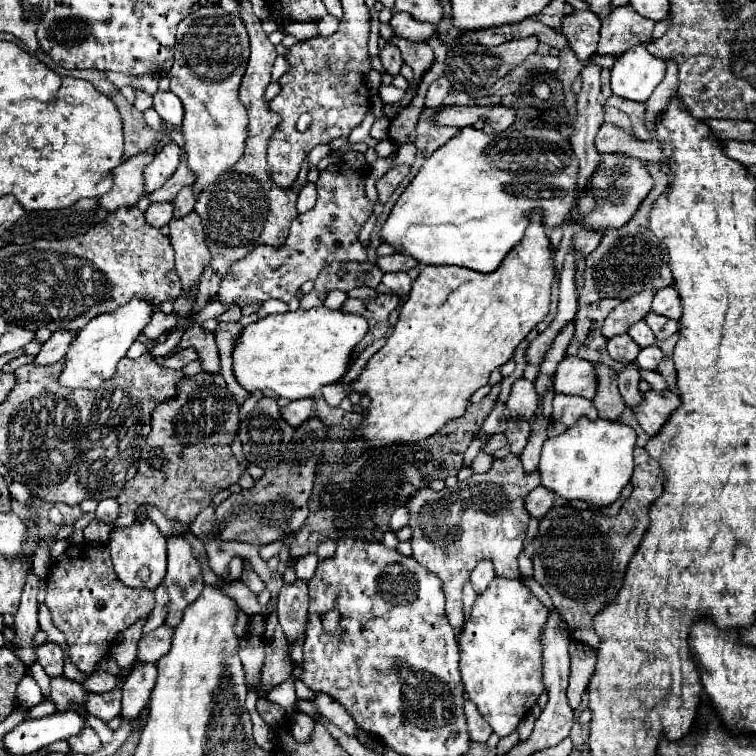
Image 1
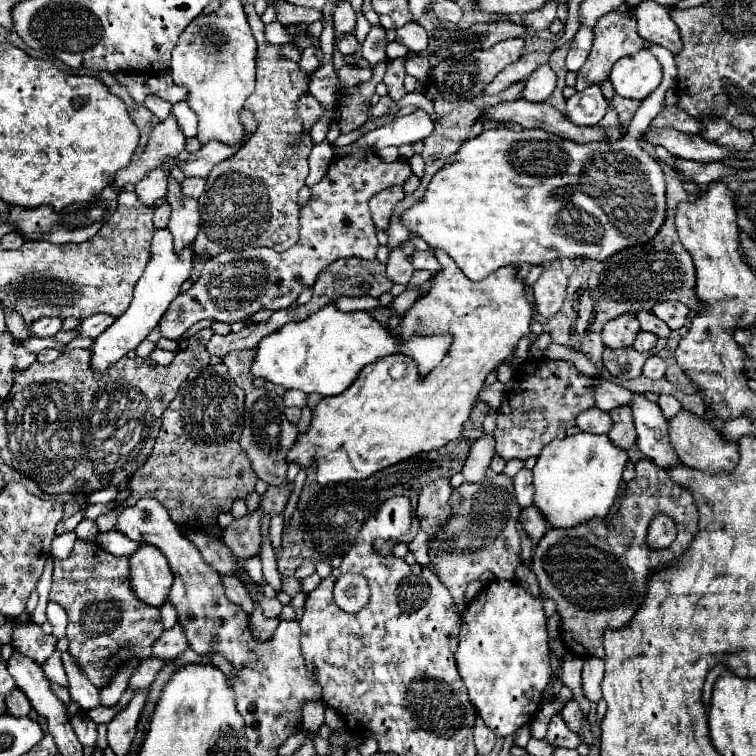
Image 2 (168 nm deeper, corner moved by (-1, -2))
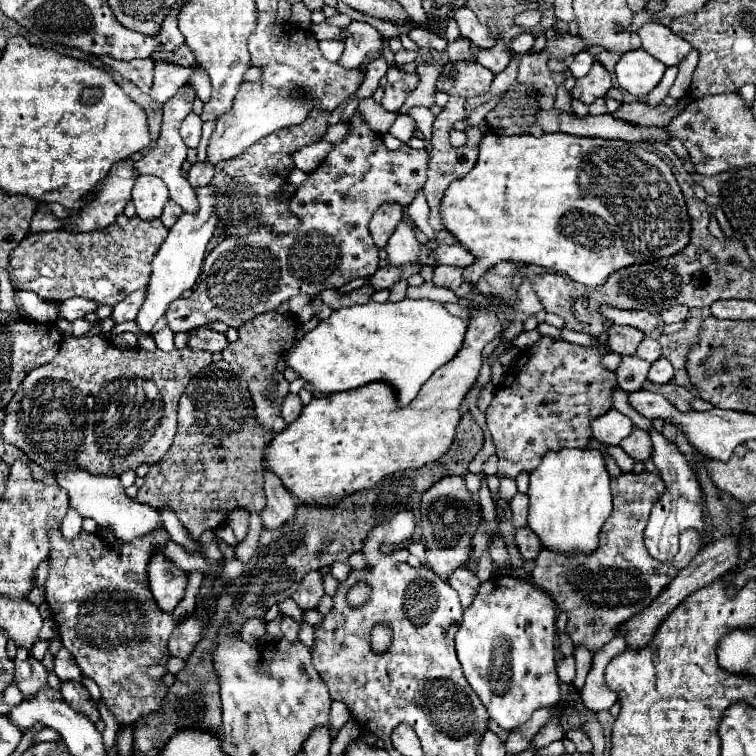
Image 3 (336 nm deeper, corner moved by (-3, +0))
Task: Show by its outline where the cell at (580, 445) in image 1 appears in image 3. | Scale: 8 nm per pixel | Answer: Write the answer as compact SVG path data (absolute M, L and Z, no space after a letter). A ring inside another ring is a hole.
M562 448L558 452L546 452L538 468L530 472L530 514L528 526L538 534L542 546L560 552L592 552L598 544L598 532L612 512L612 492L610 474L606 470L606 460L600 450L592 448Z

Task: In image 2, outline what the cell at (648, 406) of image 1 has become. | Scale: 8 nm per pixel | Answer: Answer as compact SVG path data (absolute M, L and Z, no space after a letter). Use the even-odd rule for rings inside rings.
M680 410L670 422L670 442L674 450L678 452L680 460L684 466L690 466L694 470L702 470L708 474L718 474L718 472L732 472L738 464L738 444L736 442L724 442L720 436L718 428L712 422L706 422L704 418L696 418L694 414Z

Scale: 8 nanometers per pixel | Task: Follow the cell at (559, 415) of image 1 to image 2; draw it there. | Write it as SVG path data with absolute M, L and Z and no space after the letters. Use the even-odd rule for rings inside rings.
M590 408L582 414L578 414L576 424L580 430L590 432L590 434L608 434L610 426L612 426L612 418L610 414L598 410L598 408Z

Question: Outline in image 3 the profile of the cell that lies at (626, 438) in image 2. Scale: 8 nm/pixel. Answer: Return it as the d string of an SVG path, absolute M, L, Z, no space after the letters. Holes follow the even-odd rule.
M634 426L634 430L630 432L630 436L620 442L620 448L622 448L630 458L634 458L634 460L638 460L638 462L648 460L650 454L652 454L650 436L648 436L648 432L644 432L644 430L638 428L638 426Z

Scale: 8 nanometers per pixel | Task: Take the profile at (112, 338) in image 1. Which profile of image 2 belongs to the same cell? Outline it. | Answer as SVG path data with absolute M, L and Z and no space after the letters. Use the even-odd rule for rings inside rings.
M164 228L154 234L150 262L134 288L134 300L132 300L130 308L114 322L114 326L104 330L92 346L92 370L106 372L112 362L116 362L118 358L122 358L130 350L134 350L158 326L160 318L164 316L164 312L168 310L172 300L180 294L180 286L190 278L192 260L194 260L194 248L186 246L182 250L176 250L170 230Z

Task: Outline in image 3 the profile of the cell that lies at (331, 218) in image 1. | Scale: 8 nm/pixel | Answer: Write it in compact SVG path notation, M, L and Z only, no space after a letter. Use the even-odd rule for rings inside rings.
M356 116L350 118L350 126L352 126L352 134L350 134L342 144L336 144L336 146L334 146L334 150L324 158L324 162L322 162L314 172L308 174L308 180L306 180L306 182L296 190L296 194L292 196L290 208L292 208L292 214L296 214L296 216L302 220L300 228L298 228L296 232L292 232L292 234L282 234L282 236L274 236L274 234L270 234L268 228L260 228L260 230L256 230L256 232L252 232L252 234L248 234L248 236L244 236L244 238L226 238L224 242L220 242L220 244L206 256L204 266L202 266L200 286L194 290L194 294L190 294L188 298L178 298L178 300L174 300L174 302L168 306L166 320L168 320L168 328L170 328L172 332L190 332L190 330L194 330L194 328L204 326L206 322L212 322L212 320L218 320L218 322L224 322L224 324L228 324L228 326L240 328L240 324L244 324L244 320L250 320L252 316L264 314L264 312L268 312L268 310L276 310L282 302L286 302L288 298L292 298L292 296L296 296L296 294L318 296L322 290L340 288L340 286L348 284L348 282L354 280L354 278L366 278L366 276L370 276L372 272L376 272L380 258L378 258L378 248L376 248L376 244L374 244L374 240L372 240L372 236L370 236L370 230L368 230L370 218L372 218L372 214L376 212L376 208L378 208L380 204L384 204L384 202L398 202L398 204L402 204L402 206L408 206L408 204L412 202L416 190L422 188L424 182L426 182L428 154L426 154L426 150L414 150L414 148L410 148L408 144L404 144L404 146L402 146L400 150L396 150L396 152L390 152L390 150L384 146L382 138L380 138L378 134L374 134L374 132L368 128L368 124L362 122L362 120L356 118Z

